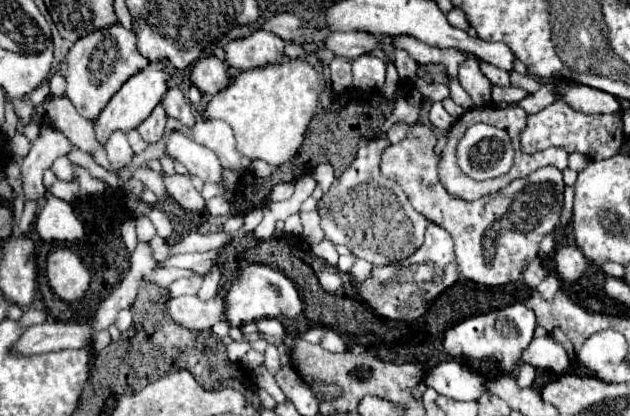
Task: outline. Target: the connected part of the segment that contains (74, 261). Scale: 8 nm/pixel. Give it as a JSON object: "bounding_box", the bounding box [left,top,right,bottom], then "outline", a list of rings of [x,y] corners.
{"bounding_box":[47,248,91,302],"outline":[[[61,248],[49,254],[47,278],[53,292],[65,302],[73,302],[81,298],[87,292],[89,280],[91,280],[81,258],[67,248]]]}

